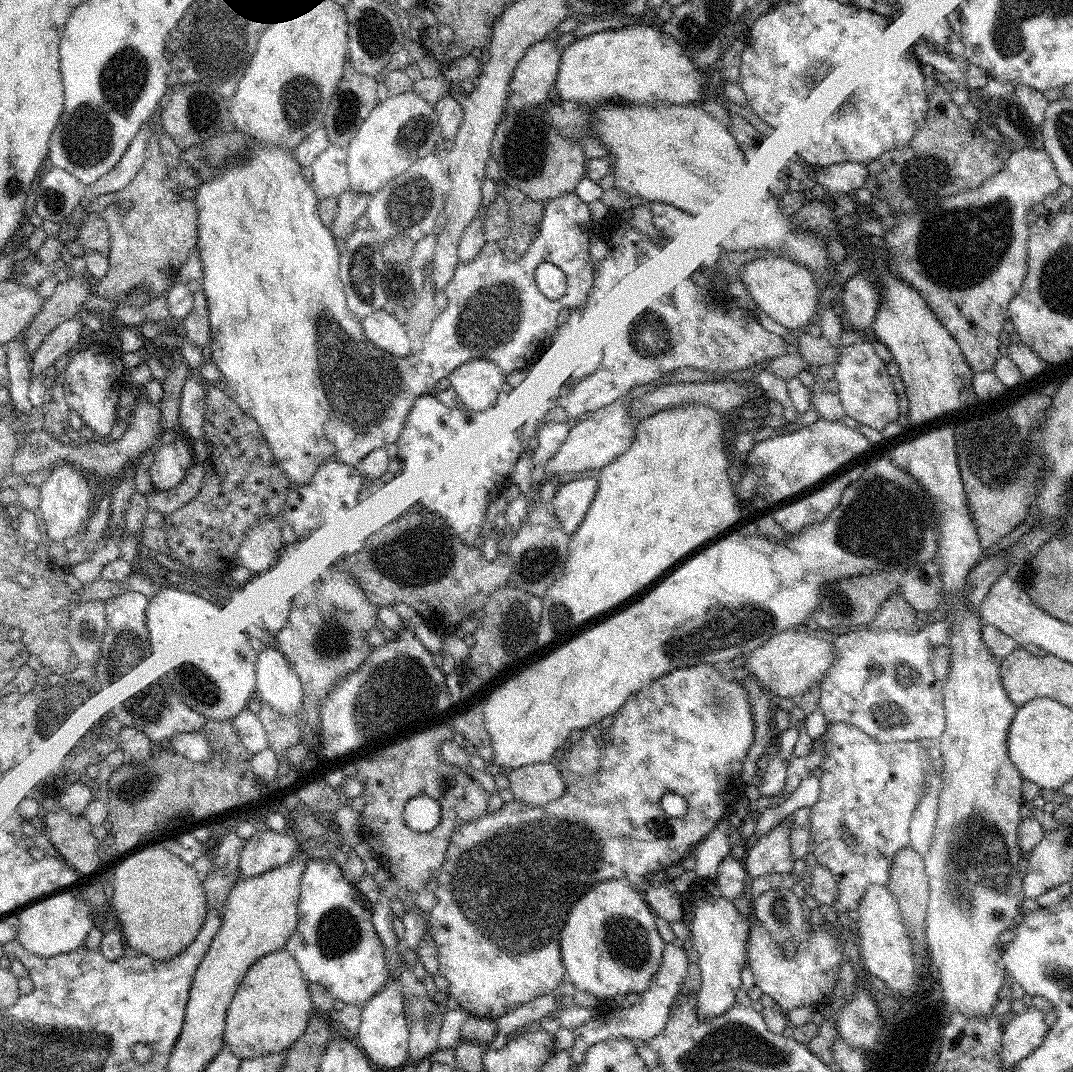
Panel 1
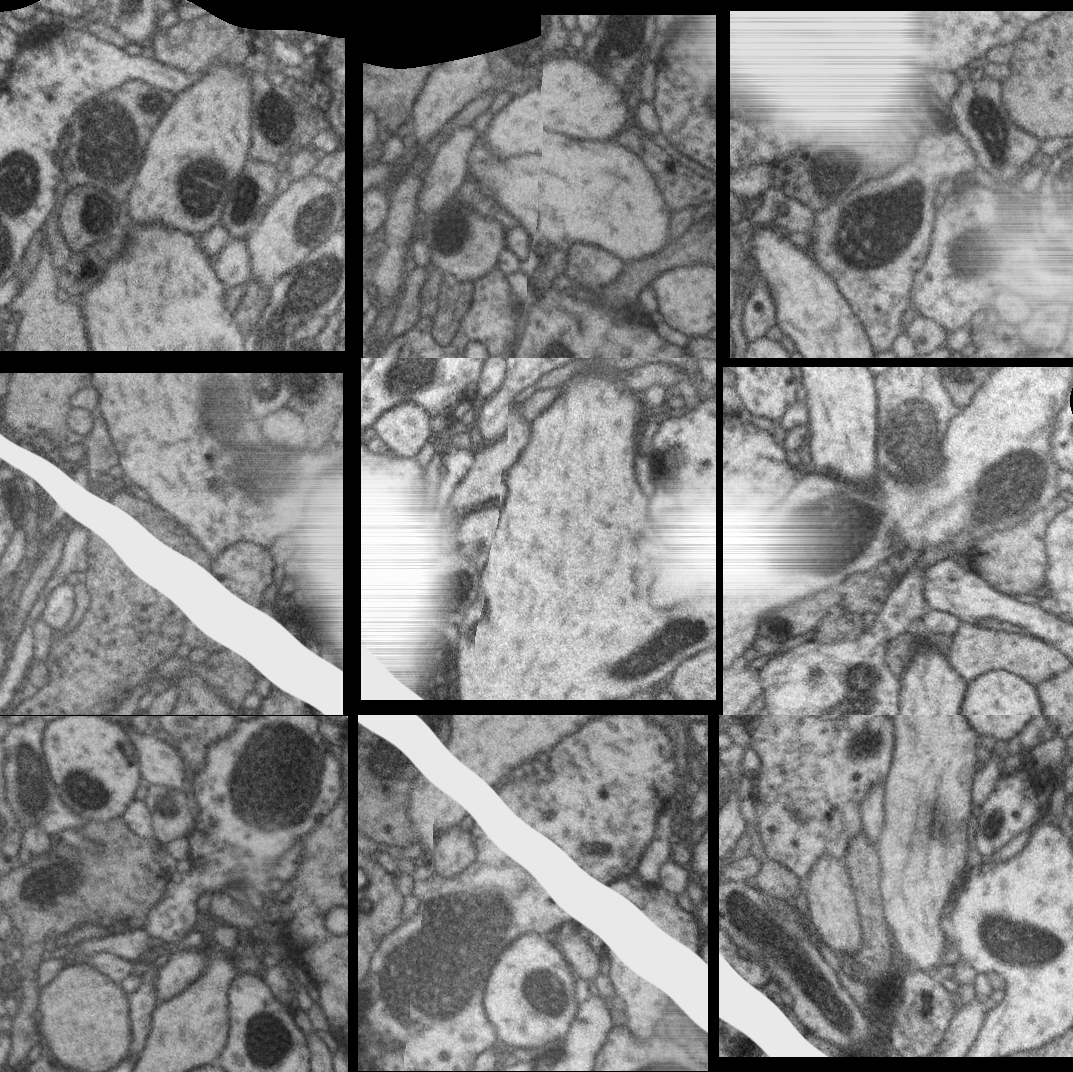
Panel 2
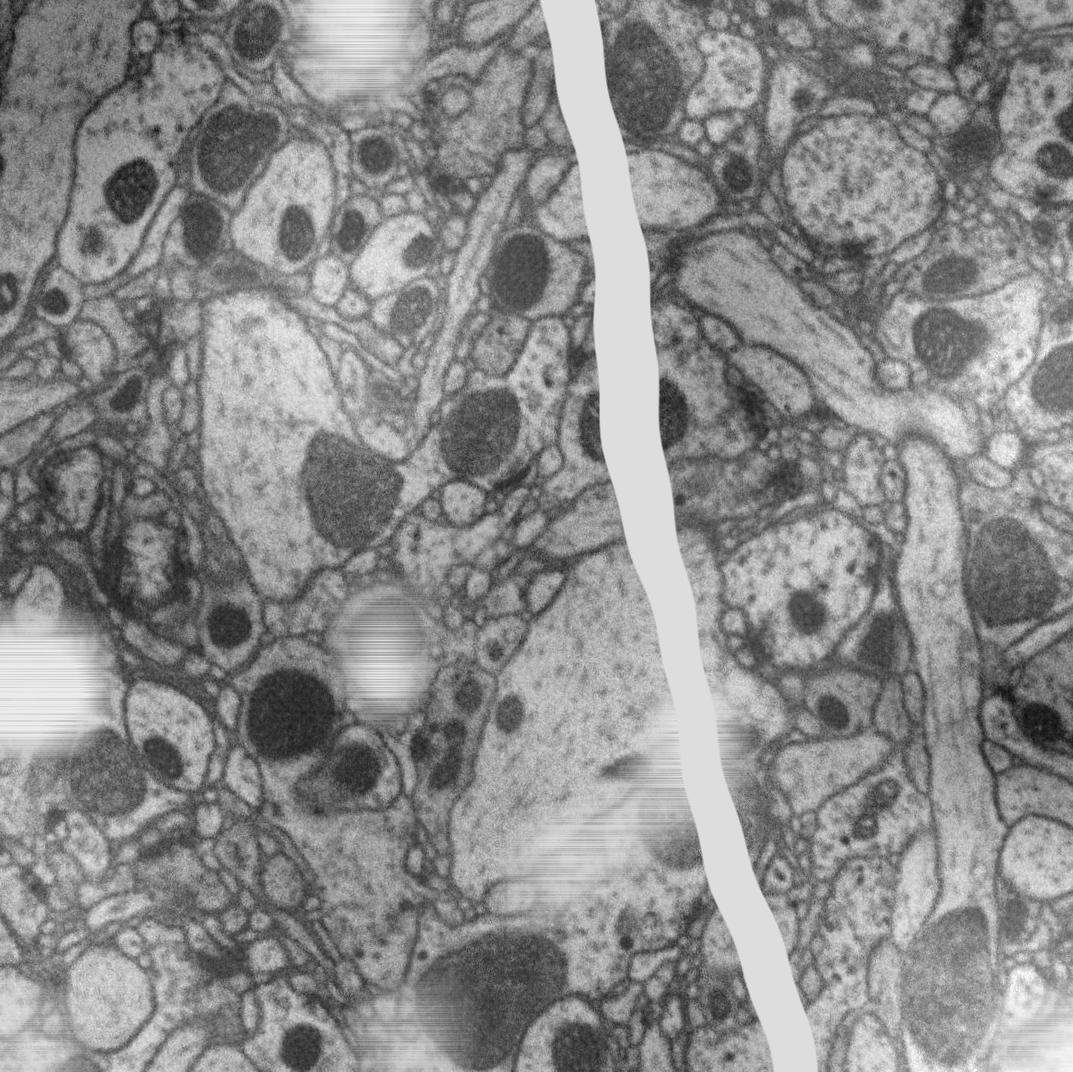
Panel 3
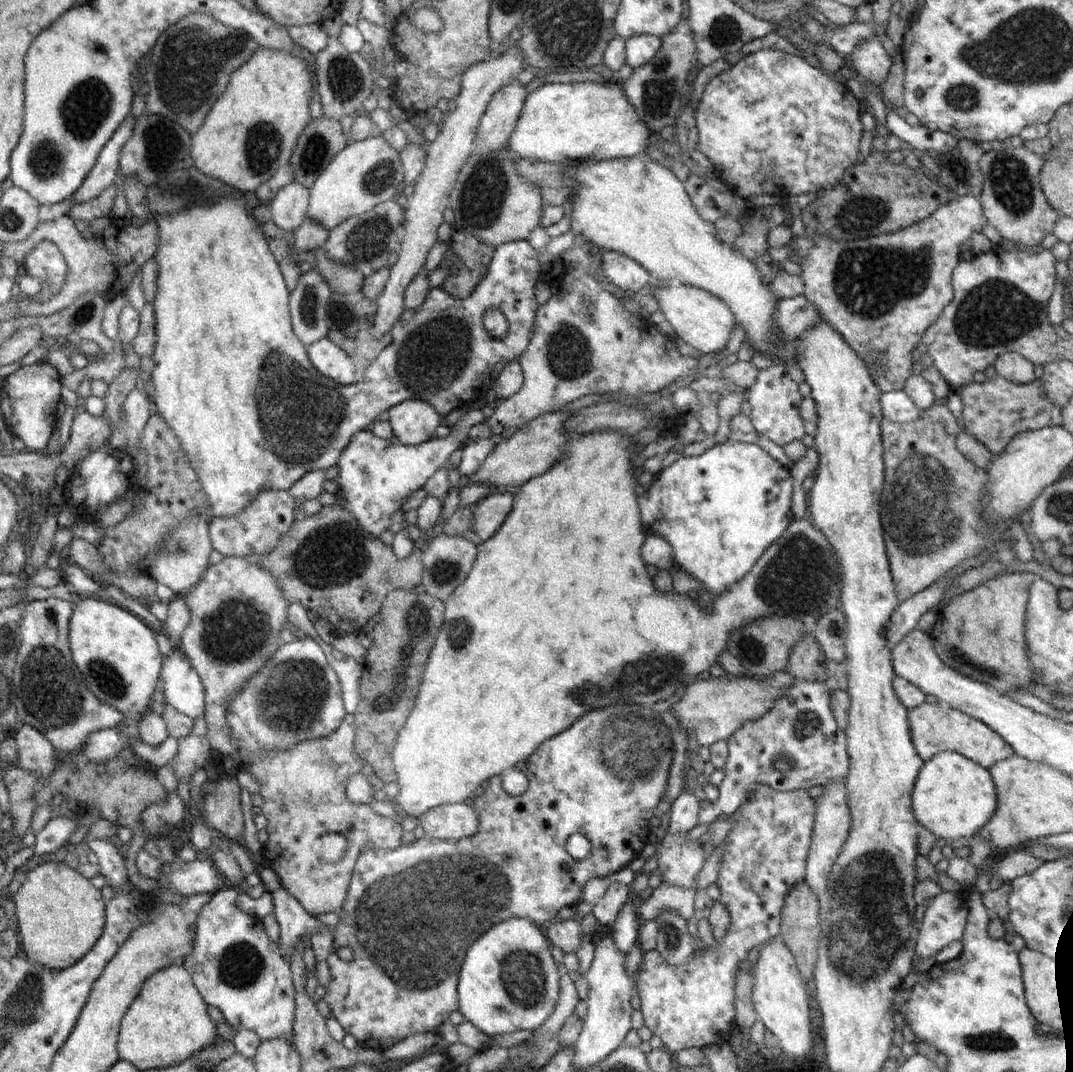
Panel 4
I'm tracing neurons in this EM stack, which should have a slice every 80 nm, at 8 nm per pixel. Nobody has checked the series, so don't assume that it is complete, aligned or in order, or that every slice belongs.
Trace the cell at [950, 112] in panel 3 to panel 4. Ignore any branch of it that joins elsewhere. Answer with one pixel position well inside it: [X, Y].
[870, 57]

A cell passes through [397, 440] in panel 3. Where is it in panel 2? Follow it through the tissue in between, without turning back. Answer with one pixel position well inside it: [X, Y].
[285, 428]

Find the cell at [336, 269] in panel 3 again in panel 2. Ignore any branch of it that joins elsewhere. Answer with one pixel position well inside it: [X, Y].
[234, 264]

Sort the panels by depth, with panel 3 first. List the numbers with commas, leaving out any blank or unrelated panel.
3, 4, 1, 2

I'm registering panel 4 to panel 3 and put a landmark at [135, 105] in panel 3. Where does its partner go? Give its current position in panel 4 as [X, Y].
[86, 25]

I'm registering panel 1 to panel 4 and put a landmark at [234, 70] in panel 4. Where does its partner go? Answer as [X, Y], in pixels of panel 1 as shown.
[264, 30]

